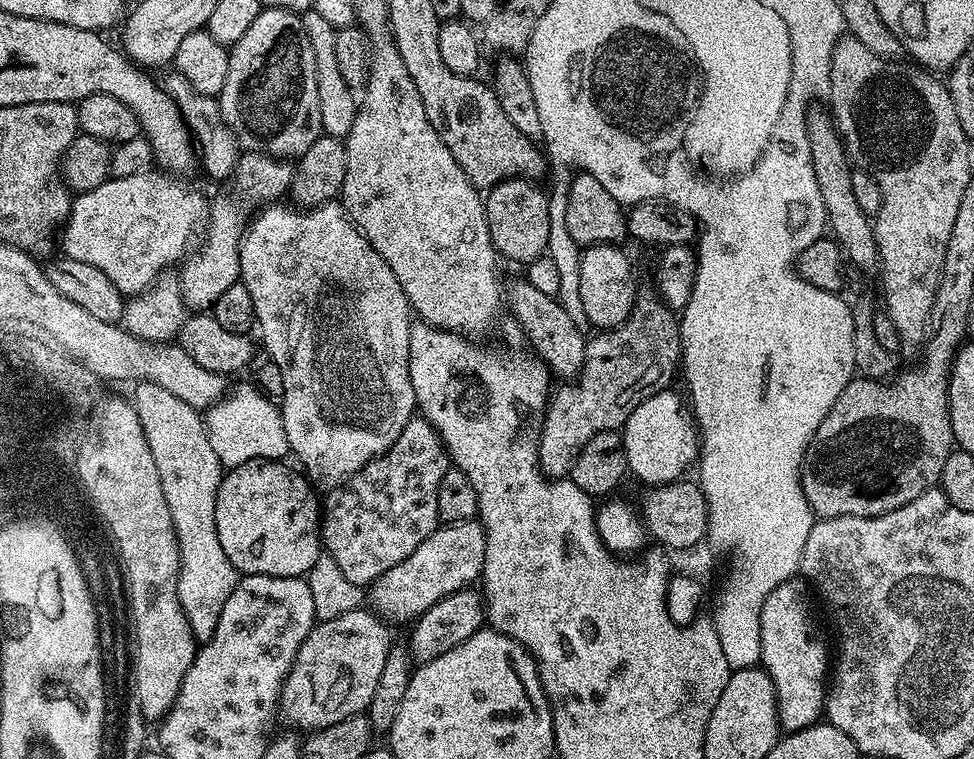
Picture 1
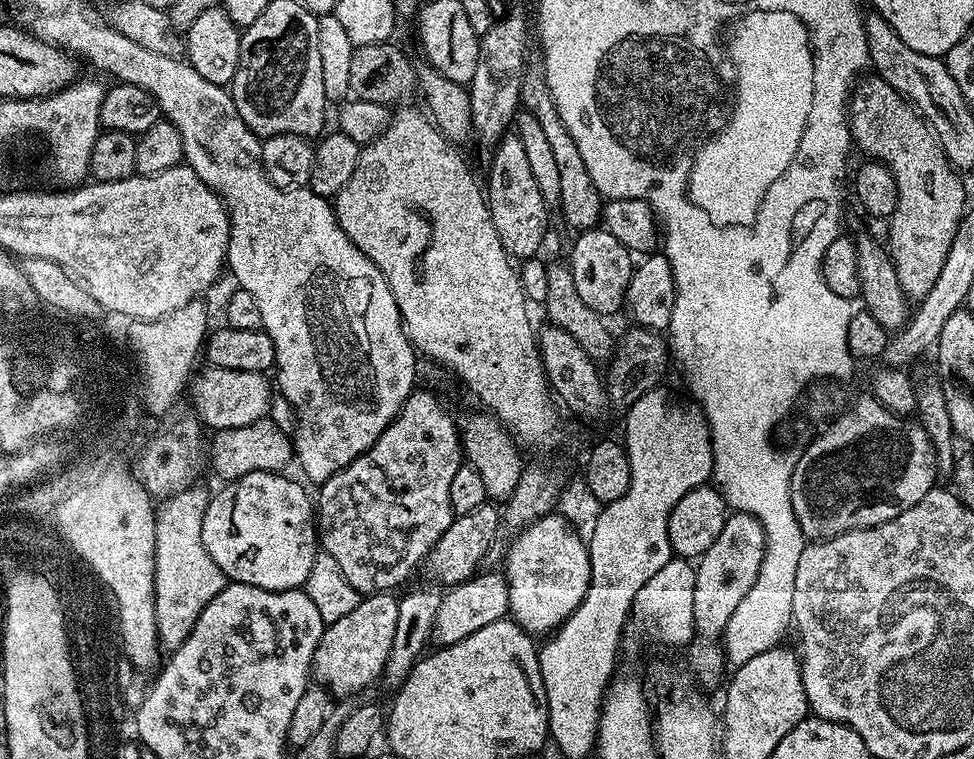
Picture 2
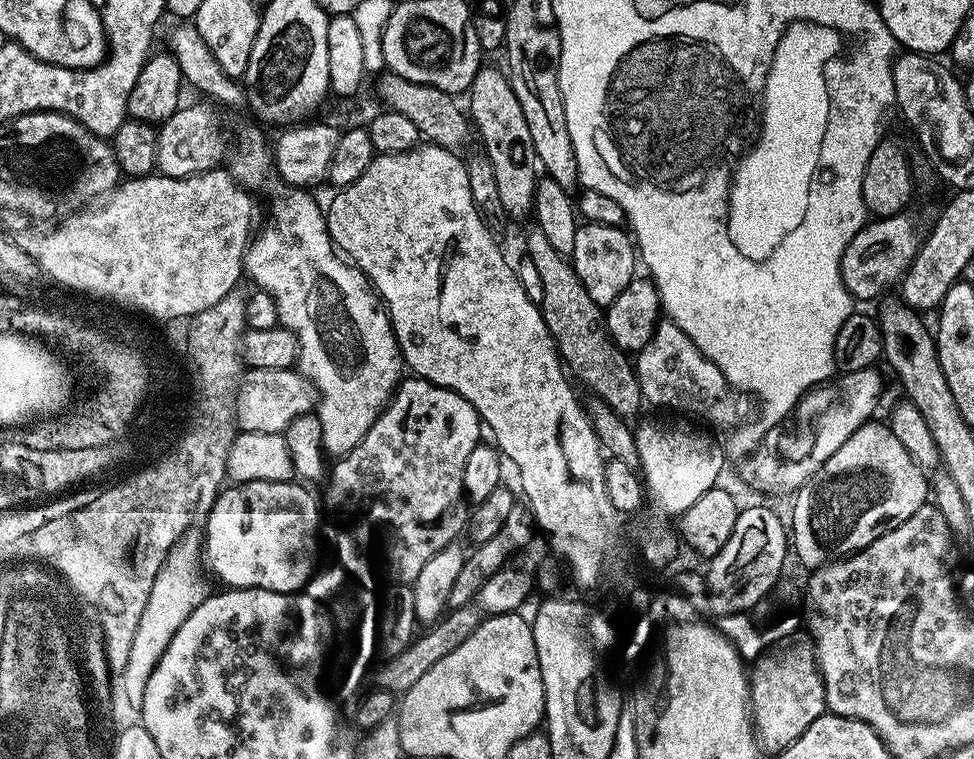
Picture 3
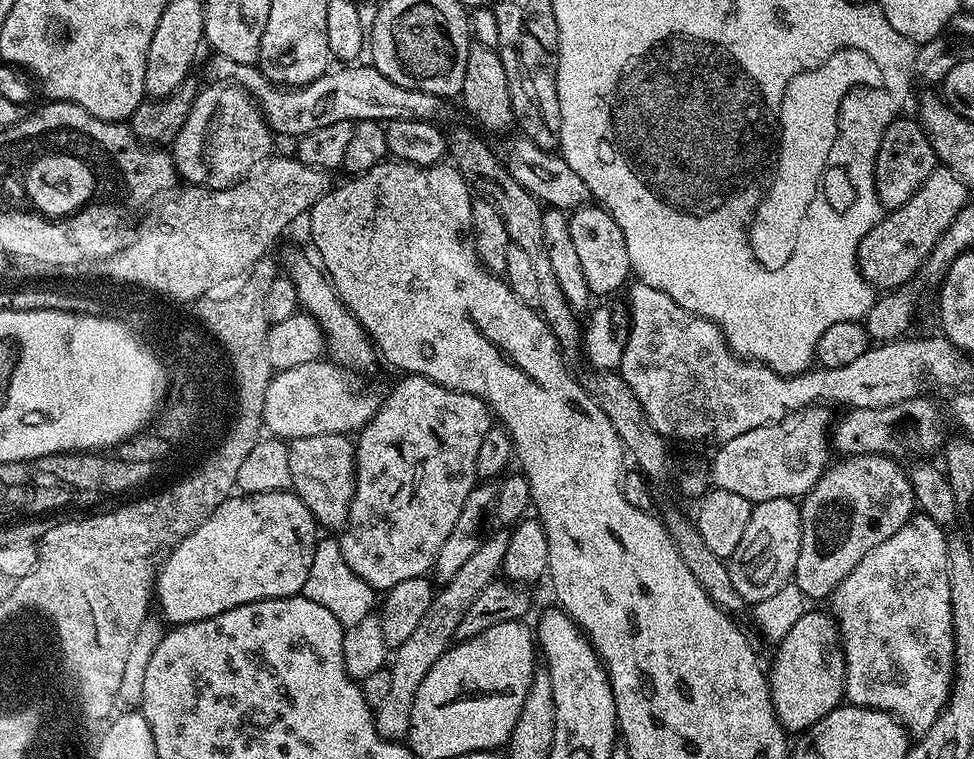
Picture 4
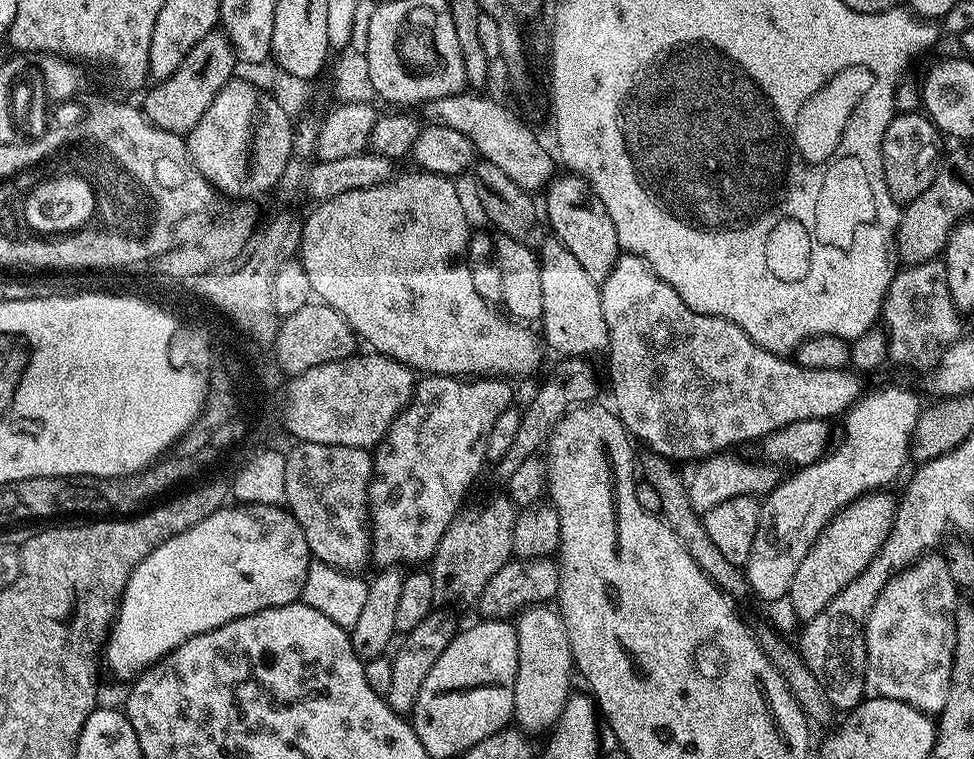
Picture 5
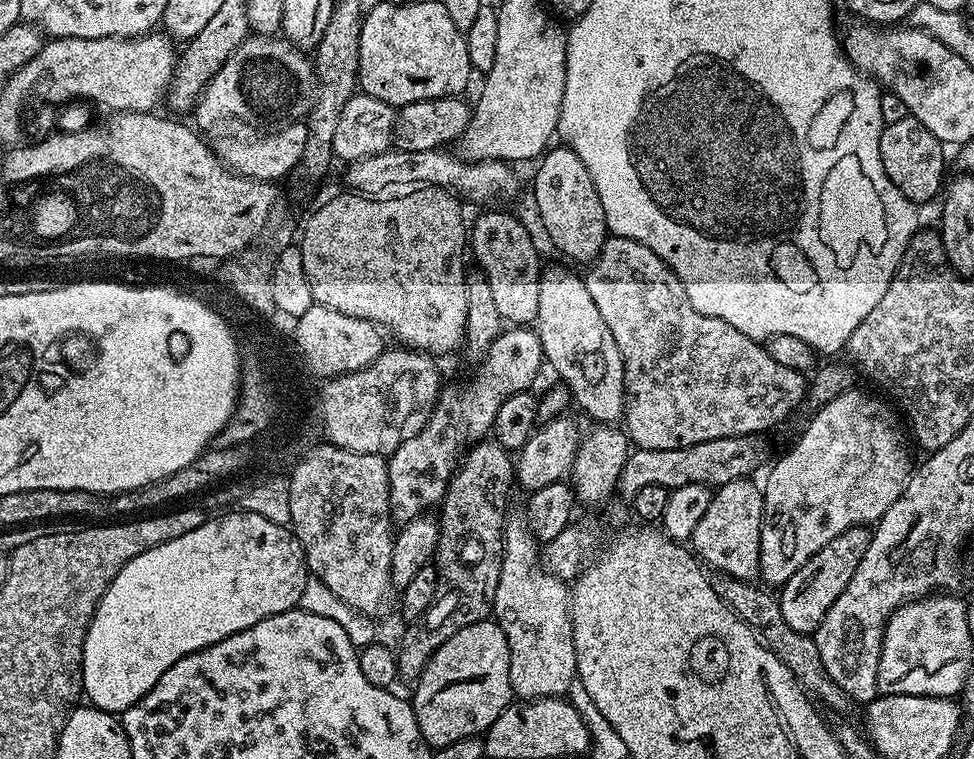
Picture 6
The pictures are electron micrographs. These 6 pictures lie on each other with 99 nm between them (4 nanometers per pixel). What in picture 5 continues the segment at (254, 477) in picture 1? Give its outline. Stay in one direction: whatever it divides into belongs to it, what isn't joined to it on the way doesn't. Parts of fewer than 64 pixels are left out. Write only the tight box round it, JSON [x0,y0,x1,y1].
[102,504,310,681]

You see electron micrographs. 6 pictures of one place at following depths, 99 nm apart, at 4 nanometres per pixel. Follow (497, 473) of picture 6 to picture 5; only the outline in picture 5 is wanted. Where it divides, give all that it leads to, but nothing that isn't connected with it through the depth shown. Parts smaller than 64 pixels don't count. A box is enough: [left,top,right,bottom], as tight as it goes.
[428,494,517,603]

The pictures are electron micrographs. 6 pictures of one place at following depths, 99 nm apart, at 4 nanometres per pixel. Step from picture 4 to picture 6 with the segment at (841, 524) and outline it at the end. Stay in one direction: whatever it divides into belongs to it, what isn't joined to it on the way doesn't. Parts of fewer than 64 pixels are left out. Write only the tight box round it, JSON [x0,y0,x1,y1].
[778,527,872,633]

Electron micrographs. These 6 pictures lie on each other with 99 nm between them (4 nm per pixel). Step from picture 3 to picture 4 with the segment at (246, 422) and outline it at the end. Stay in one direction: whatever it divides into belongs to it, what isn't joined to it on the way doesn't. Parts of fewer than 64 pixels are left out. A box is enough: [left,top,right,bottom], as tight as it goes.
[263,358,382,442]

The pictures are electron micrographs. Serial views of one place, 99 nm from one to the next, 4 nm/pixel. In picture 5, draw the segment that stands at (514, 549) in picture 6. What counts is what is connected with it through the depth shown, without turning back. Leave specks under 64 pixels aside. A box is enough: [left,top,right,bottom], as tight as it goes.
[512,606,574,733]

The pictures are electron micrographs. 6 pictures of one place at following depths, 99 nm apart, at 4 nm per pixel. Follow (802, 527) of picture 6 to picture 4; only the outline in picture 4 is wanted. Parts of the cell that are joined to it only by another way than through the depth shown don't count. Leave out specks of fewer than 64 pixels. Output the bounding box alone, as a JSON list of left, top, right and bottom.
[726,498,801,606]

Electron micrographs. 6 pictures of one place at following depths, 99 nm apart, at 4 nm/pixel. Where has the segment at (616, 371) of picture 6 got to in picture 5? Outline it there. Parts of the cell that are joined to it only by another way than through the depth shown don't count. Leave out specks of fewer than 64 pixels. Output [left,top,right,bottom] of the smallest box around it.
[538,235,608,358]

